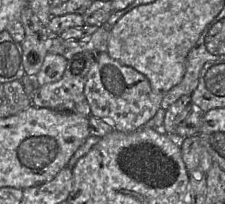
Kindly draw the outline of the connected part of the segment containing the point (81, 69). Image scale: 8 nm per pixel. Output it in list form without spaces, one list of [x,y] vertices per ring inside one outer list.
[[[88,51],[68,60],[62,78],[54,83],[38,86],[31,98],[31,105],[54,111],[91,116],[91,108],[84,94],[87,74],[96,62],[98,53]]]

